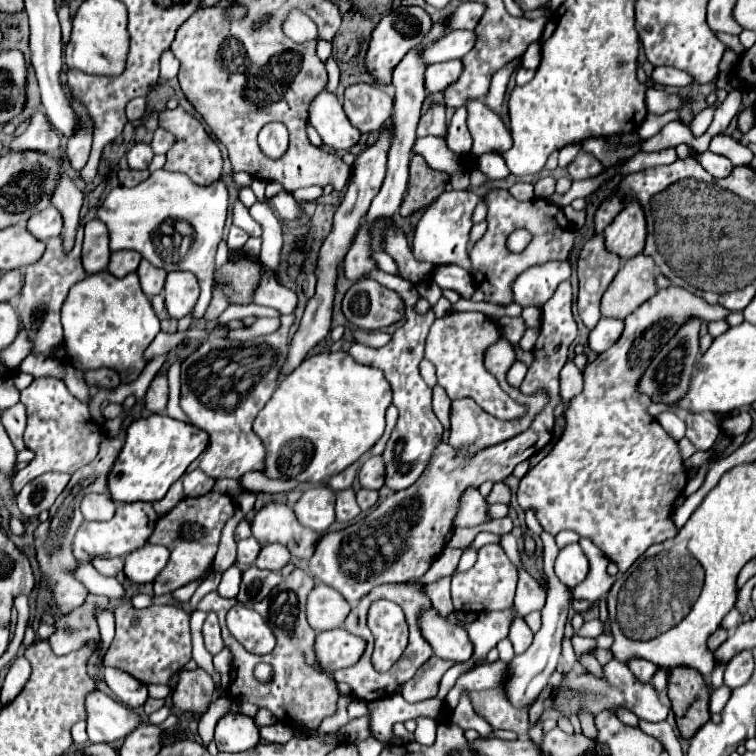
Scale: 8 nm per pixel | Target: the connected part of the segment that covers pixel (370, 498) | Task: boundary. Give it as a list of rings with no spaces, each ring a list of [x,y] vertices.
[[[360,489],[360,491],[356,493],[356,499],[358,499],[360,509],[362,509],[362,511],[366,511],[366,509],[370,509],[370,507],[374,507],[374,505],[376,505],[376,501],[378,501],[378,491]]]

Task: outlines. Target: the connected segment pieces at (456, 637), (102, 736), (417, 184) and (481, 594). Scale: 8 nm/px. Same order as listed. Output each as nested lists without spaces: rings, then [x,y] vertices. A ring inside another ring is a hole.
[[[436,609],[422,611],[420,629],[426,641],[432,645],[434,655],[440,659],[462,663],[468,661],[474,653],[474,645],[470,645],[466,631],[450,625]]]
[[[92,691],[86,695],[86,713],[88,737],[92,743],[118,741],[140,725],[136,711],[114,701],[102,691]]]
[[[414,155],[410,161],[410,181],[404,201],[400,205],[400,215],[406,217],[426,205],[430,205],[442,191],[448,175],[442,171],[428,169],[422,155]]]
[[[484,545],[482,549],[478,549],[478,561],[470,571],[452,575],[454,609],[466,611],[466,613],[512,609],[516,581],[518,581],[518,571],[506,557],[504,549],[500,545]]]

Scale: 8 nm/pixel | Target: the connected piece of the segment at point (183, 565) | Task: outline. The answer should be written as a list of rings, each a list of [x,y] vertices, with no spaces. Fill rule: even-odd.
[[[210,491],[202,497],[182,499],[170,513],[166,513],[158,519],[158,525],[150,537],[150,543],[168,547],[170,561],[168,561],[166,569],[154,579],[154,595],[156,597],[172,593],[178,587],[184,587],[192,581],[198,581],[212,569],[212,561],[218,551],[220,531],[222,531],[224,523],[230,517],[234,517],[234,513],[236,513],[236,505],[234,505],[232,497],[218,493],[218,491]]]

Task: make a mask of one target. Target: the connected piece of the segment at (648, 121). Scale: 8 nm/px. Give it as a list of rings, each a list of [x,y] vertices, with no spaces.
[[[668,111],[668,113],[664,113],[664,115],[654,115],[654,113],[648,113],[646,115],[646,119],[644,119],[644,123],[640,125],[640,129],[638,129],[638,135],[646,141],[646,139],[650,139],[652,135],[656,135],[666,123],[670,123],[670,121],[676,121],[676,119],[680,119],[674,111]]]

